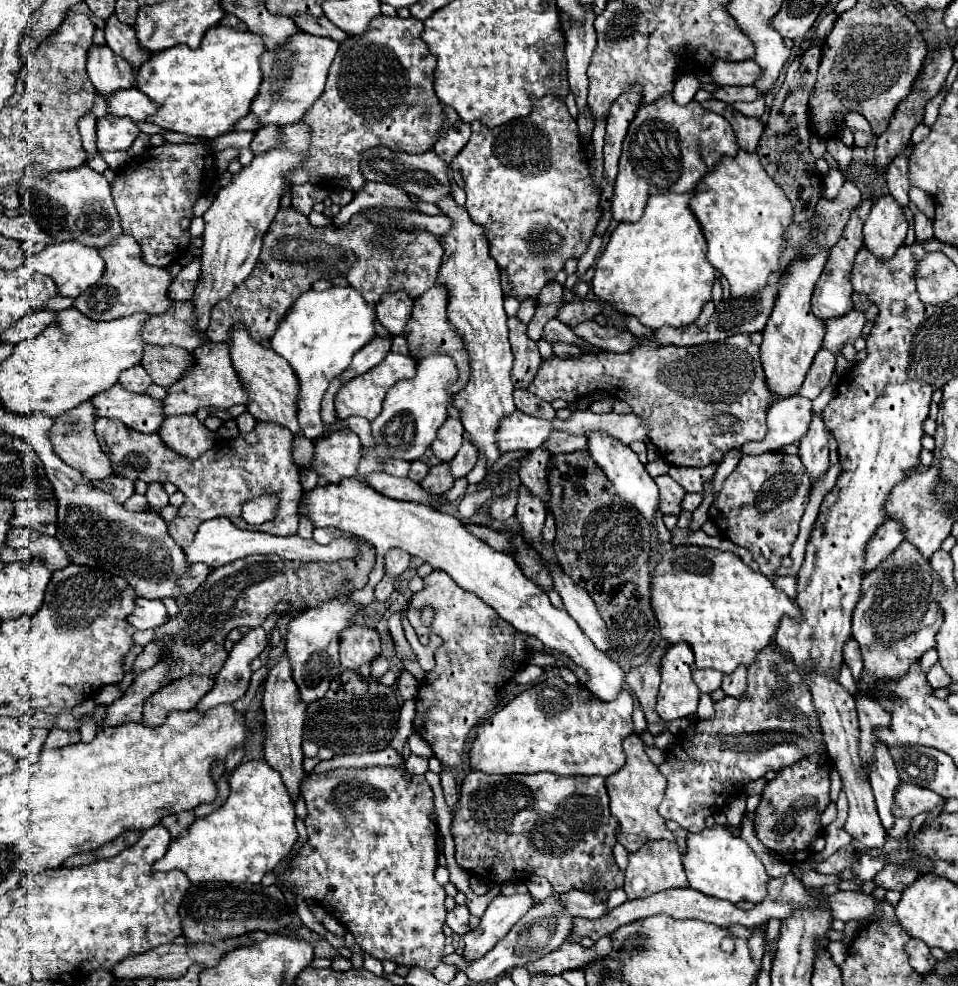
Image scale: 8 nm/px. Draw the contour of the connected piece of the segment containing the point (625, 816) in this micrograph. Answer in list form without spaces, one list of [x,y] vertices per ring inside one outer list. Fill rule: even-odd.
[[[636,734],[624,740],[624,752],[626,752],[626,764],[606,780],[606,788],[610,796],[610,812],[620,824],[618,842],[628,852],[636,852],[642,848],[642,844],[652,840],[676,842],[674,834],[666,828],[666,820],[658,814],[658,804],[662,802],[666,790],[666,778],[662,778],[658,766],[648,758],[646,746]]]

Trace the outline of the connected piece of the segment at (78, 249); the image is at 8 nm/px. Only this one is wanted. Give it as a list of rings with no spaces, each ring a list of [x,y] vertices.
[[[80,242],[50,244],[42,252],[30,256],[26,260],[26,264],[30,268],[34,268],[36,272],[44,274],[44,276],[50,276],[56,282],[60,294],[62,296],[70,296],[70,298],[80,296],[88,286],[92,286],[94,282],[98,282],[100,276],[102,276],[102,272],[104,272],[104,260],[98,254],[98,250],[94,250],[90,246],[82,246]]]

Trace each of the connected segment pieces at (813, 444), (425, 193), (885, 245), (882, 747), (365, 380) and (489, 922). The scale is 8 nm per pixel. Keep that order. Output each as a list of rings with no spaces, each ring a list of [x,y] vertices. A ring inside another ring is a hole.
[[[814,412],[806,436],[800,440],[798,456],[802,458],[810,478],[818,478],[828,470],[828,430],[822,414]]]
[[[372,148],[364,152],[360,166],[366,180],[400,186],[408,194],[414,194],[424,202],[440,202],[442,198],[452,196],[452,182],[446,174],[448,164],[442,162],[442,158],[434,154],[434,150],[422,152],[422,154],[406,154],[406,152],[394,152],[388,148],[376,148],[376,150]]]
[[[880,196],[864,224],[864,248],[880,258],[890,258],[903,245],[908,231],[904,210],[894,198]]]
[[[878,742],[876,746],[876,754],[874,754],[874,764],[870,768],[870,786],[876,798],[876,806],[878,806],[878,814],[882,820],[882,826],[886,830],[890,830],[894,826],[894,794],[900,786],[900,776],[898,770],[894,766],[894,760],[888,752],[888,746],[884,742]]]
[[[388,352],[388,356],[374,366],[372,370],[368,370],[362,376],[356,376],[354,380],[350,380],[348,384],[344,384],[340,388],[340,392],[336,394],[336,416],[338,418],[350,418],[350,416],[364,416],[368,420],[374,420],[380,412],[382,412],[382,402],[384,396],[388,392],[388,388],[392,388],[400,378],[414,378],[416,376],[416,362],[412,356],[402,356],[396,352]]]
[[[530,892],[496,896],[486,908],[478,928],[464,934],[464,958],[472,962],[490,952],[490,948],[510,932],[510,928],[532,908],[532,904],[534,898]]]

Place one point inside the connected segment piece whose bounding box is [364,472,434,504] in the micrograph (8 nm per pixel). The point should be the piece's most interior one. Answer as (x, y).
(398, 488)

